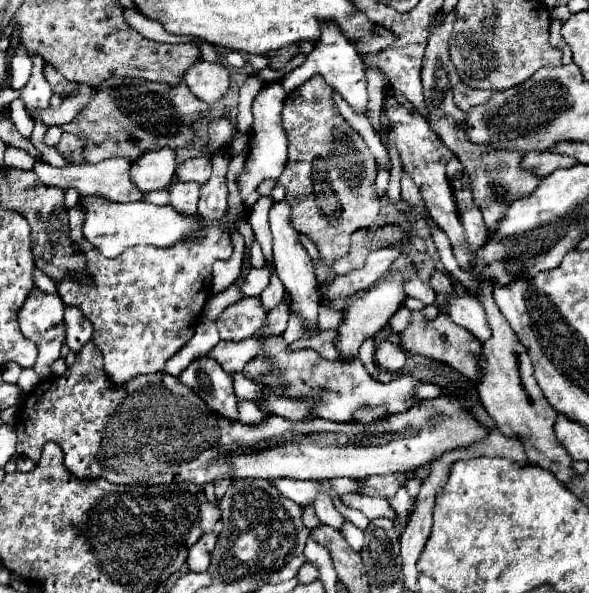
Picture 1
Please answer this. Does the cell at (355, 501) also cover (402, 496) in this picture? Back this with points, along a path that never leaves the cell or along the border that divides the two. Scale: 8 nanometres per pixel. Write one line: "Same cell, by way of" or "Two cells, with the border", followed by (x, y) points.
Two cells, with the border (388, 500), (396, 513), (394, 521)

